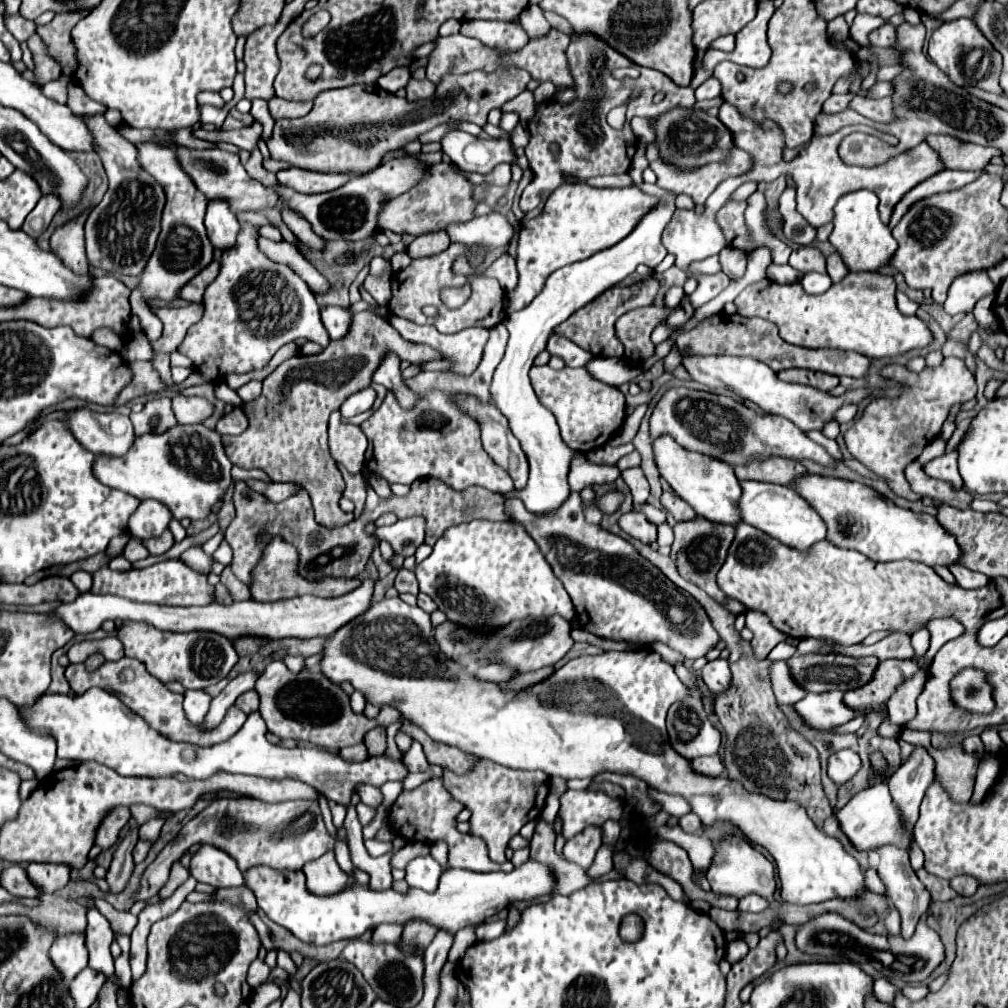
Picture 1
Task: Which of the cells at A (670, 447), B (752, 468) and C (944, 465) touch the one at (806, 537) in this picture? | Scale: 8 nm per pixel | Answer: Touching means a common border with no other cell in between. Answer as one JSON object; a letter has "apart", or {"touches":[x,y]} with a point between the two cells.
{"A":{"touches":[740,501]},"B":{"touches":[766,482]},"C":"apart"}

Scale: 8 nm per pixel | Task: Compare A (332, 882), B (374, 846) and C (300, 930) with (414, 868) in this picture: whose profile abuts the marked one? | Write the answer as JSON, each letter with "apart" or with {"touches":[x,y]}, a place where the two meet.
{"A":"apart","B":"apart","C":{"touches":[426,890]}}

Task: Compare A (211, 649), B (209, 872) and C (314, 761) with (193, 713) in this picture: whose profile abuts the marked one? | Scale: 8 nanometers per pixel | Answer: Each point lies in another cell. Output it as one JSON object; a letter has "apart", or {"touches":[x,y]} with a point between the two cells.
{"A":{"touches":[195,689]},"B":"apart","C":"apart"}

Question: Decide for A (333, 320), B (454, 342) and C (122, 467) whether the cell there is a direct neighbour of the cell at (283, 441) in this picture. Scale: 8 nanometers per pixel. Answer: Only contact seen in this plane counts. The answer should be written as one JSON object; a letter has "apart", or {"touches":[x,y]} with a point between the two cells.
{"A":{"touches":[347,333]},"B":{"touches":[408,340]},"C":{"touches":[225,451]}}

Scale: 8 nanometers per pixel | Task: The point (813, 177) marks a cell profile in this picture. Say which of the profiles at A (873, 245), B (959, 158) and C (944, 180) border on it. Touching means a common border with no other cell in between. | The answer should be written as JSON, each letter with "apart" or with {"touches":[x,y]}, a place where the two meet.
{"A":{"touches":[856,190]},"B":{"touches":[936,151]},"C":{"touches":[909,190]}}

